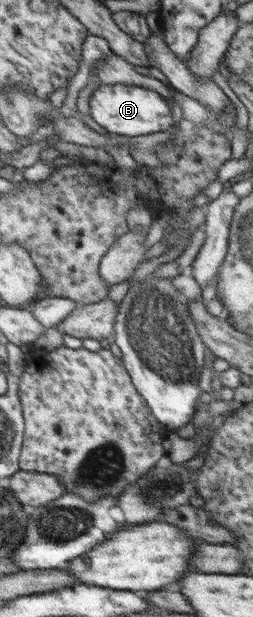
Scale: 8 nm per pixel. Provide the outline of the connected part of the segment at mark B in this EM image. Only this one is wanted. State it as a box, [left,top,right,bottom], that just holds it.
[90,85,171,137]

